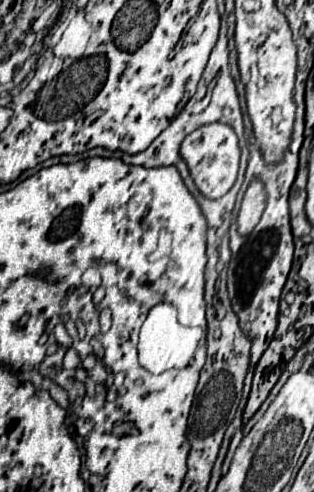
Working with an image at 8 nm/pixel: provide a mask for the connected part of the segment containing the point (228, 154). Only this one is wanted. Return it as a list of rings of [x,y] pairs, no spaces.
[[[196,129],[188,139],[182,141],[180,157],[186,161],[190,175],[200,189],[202,195],[210,199],[218,199],[230,191],[236,181],[238,163],[240,163],[240,147],[234,129]]]

